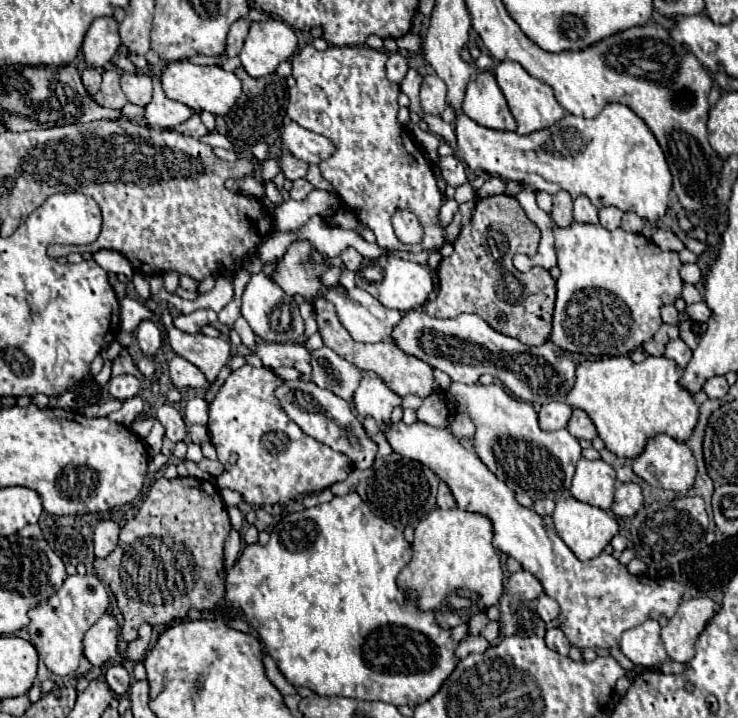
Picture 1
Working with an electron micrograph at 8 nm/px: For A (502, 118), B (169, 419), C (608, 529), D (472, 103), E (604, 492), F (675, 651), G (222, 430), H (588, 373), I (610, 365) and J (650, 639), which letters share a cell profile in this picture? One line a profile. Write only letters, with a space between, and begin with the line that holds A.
A D
B
C
E
F
G
H I
J

